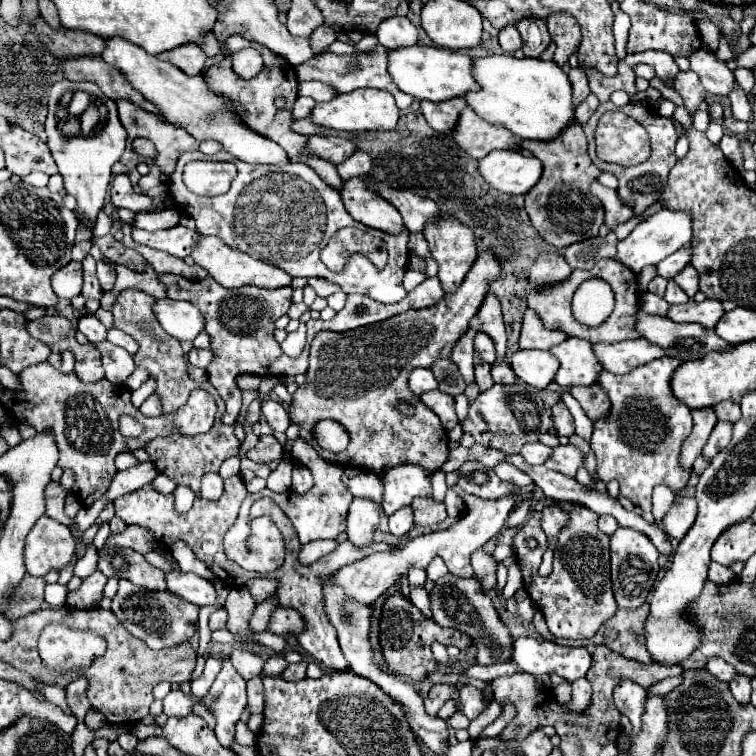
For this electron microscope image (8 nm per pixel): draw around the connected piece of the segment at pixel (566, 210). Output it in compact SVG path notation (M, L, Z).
M575 123L567 127L553 141L523 141L521 145L543 163L543 175L539 183L525 195L525 211L537 233L555 249L563 249L583 239L597 237L605 215L603 205L591 193L589 185L597 181L599 169L587 153L587 139L581 125Z

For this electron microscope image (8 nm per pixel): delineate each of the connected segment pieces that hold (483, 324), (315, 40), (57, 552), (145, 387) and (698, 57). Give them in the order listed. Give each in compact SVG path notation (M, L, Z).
M489 291L479 307L479 311L475 313L475 317L471 319L469 327L473 327L475 331L483 331L487 333L497 347L497 357L503 359L505 357L505 325L503 325L503 315L501 315L501 303L497 299L497 295L493 291Z
M323 25L323 27L317 27L309 39L311 39L313 51L315 51L315 53L321 53L323 49L327 49L327 47L337 39L337 31L333 31L331 27Z
M43 515L25 539L25 567L29 575L45 577L49 571L67 567L75 553L75 539L69 527Z
M147 379L137 391L131 393L133 405L135 405L135 407L141 407L141 403L143 403L149 395L153 395L153 391L155 391L155 379Z
M701 47L699 51L693 51L689 57L691 69L699 75L703 87L717 97L727 97L727 93L731 91L735 77L733 73L727 69L725 63L717 61L717 57L713 53L709 53L705 47Z

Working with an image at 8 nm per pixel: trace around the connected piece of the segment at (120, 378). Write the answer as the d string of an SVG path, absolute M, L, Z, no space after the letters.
M109 341L97 343L97 349L101 351L101 357L103 357L105 379L115 385L123 385L127 381L127 377L135 371L133 357L125 349L121 349Z

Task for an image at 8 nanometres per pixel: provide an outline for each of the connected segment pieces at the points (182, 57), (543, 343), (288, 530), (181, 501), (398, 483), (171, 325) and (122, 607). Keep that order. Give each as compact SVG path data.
M183 45L171 51L165 51L161 55L157 55L161 61L169 61L175 67L179 67L181 71L185 71L187 75L199 75L203 65L205 65L205 53L199 45Z
M527 309L523 317L523 329L521 329L521 339L519 347L521 349L551 349L559 343L563 343L567 335L563 331L551 331L543 327L539 315L535 311Z
M285 515L285 541L287 541L287 553L285 553L285 565L281 565L277 571L271 573L271 579L277 581L277 593L281 597L281 603L283 607L295 607L295 611L299 611L299 615L303 615L303 621L307 623L307 627L303 627L303 631L299 633L299 643L303 647L303 651L307 655L311 655L313 659L317 659L321 663L321 667L325 669L331 669L331 671L347 671L349 669L349 663L345 661L341 649L339 649L339 643L337 643L337 633L335 629L331 627L325 611L323 611L323 601L321 601L321 583L323 583L323 575L331 573L333 569L339 569L347 563L353 563L353 561L359 561L371 553L377 553L377 551L387 551L391 545L387 543L373 543L371 547L365 547L365 549L357 549L357 547L351 547L351 543L347 541L341 541L339 547L325 555L325 557L313 562L310 565L301 565L299 563L299 549L301 549L301 543L295 535L295 527L291 525L291 521L287 519Z
M179 485L174 491L175 509L178 513L186 513L193 506L195 501L195 493L186 485Z
M413 463L391 467L391 471L383 471L383 475L377 477L385 485L381 507L387 515L393 515L397 509L411 505L415 497L429 497L433 491L433 471L423 471L423 467L415 467Z
M159 299L155 303L155 315L161 327L179 341L193 341L205 329L201 311L187 301Z
M125 579L119 581L119 591L113 599L111 611L117 615L117 619L125 625L129 633L145 641L151 649L163 649L189 641L195 635L199 621L197 605L187 603L185 599L179 599L169 591L147 591L145 587L135 587L131 581Z

